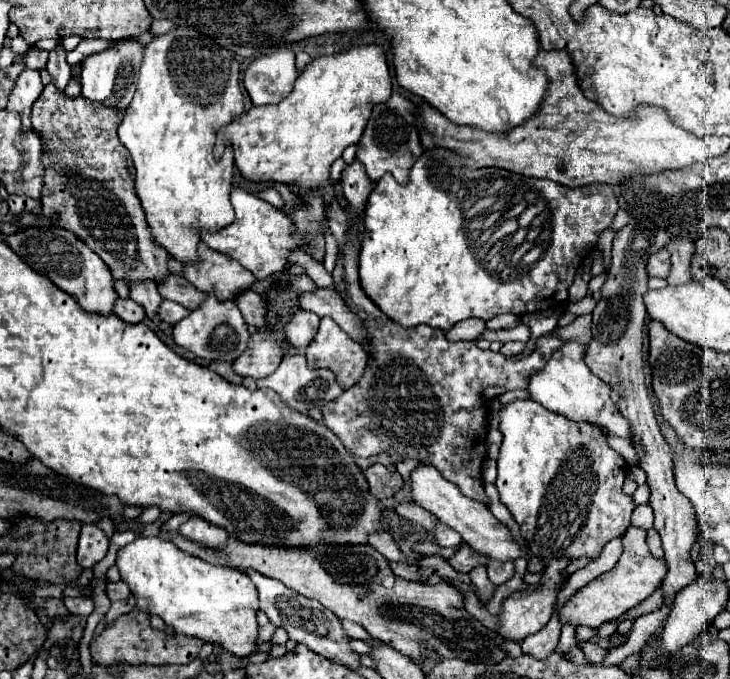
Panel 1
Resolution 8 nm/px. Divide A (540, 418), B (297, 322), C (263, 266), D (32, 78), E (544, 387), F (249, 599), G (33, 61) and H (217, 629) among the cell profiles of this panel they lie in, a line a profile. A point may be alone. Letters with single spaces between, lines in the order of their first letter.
A
B
C
D
E
F H
G

